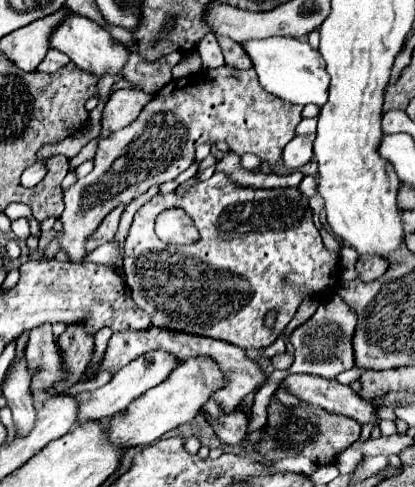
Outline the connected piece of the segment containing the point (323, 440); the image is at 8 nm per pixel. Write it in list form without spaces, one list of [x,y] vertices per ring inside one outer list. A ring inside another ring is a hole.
[[[273,398],[267,406],[269,418],[265,426],[265,436],[263,440],[255,446],[255,454],[263,462],[275,462],[287,456],[309,456],[317,466],[321,464],[333,464],[337,456],[359,438],[359,422],[347,416],[337,416],[329,414],[323,408],[311,406],[301,402],[297,408],[287,408],[283,406],[277,398]]]

